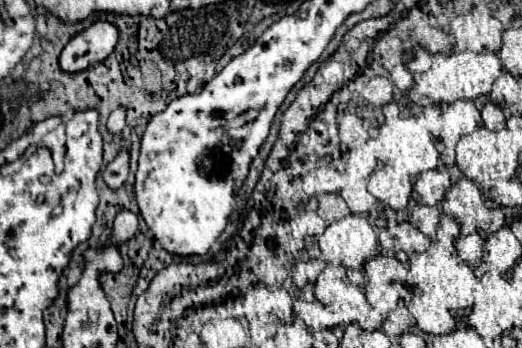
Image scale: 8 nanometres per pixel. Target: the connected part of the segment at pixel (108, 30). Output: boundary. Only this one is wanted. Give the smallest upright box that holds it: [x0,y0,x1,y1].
[59,22,117,72]

